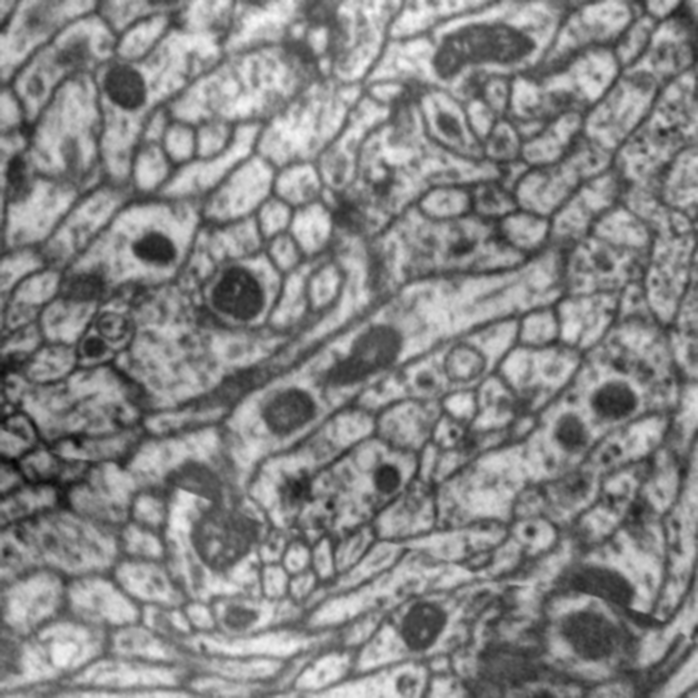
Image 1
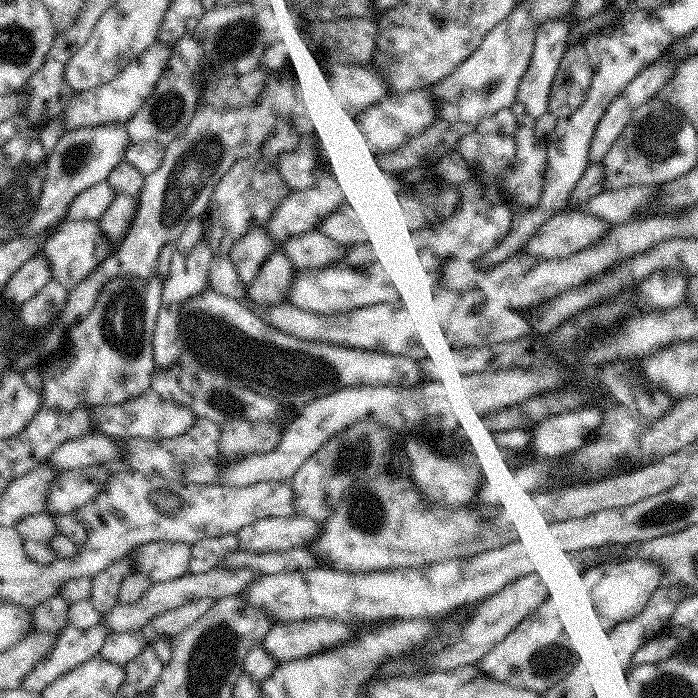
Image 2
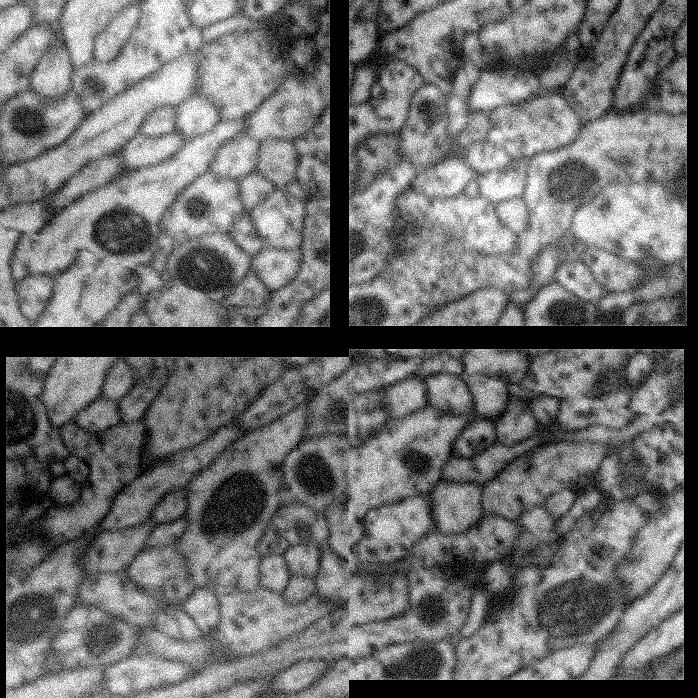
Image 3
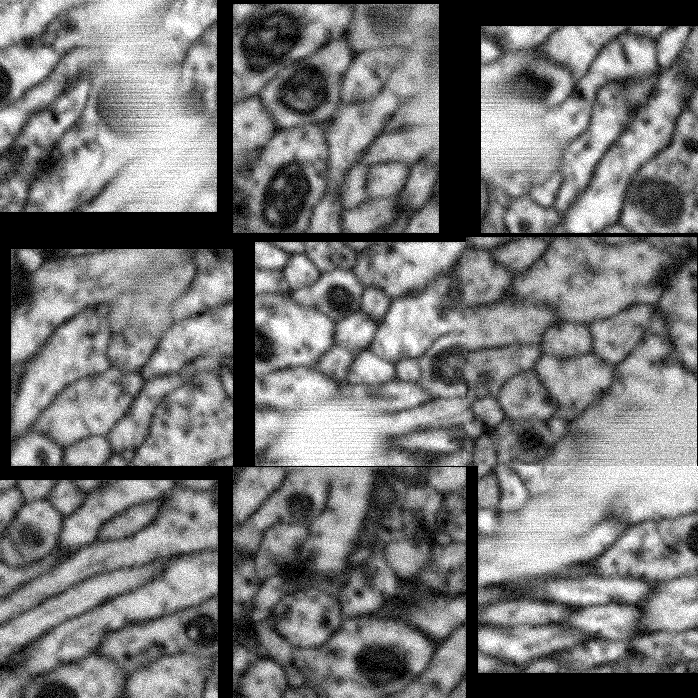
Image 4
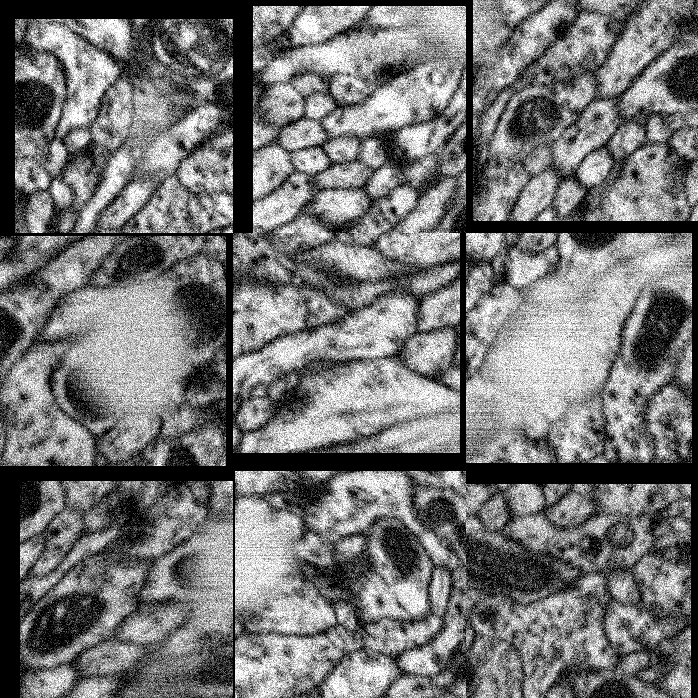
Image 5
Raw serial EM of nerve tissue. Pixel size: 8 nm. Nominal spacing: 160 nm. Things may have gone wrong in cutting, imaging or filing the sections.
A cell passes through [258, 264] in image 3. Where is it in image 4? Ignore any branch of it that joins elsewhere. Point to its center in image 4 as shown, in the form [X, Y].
[135, 518]

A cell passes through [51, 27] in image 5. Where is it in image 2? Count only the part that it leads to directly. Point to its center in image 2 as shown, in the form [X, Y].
[550, 47]

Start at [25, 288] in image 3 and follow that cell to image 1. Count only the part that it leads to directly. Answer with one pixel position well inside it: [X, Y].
[29, 299]

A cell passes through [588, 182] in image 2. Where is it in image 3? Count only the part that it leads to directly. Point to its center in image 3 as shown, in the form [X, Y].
[635, 222]

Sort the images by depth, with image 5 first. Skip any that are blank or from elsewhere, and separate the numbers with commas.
5, 2, 4, 1, 3

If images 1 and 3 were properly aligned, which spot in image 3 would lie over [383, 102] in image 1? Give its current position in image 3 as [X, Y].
[367, 95]

